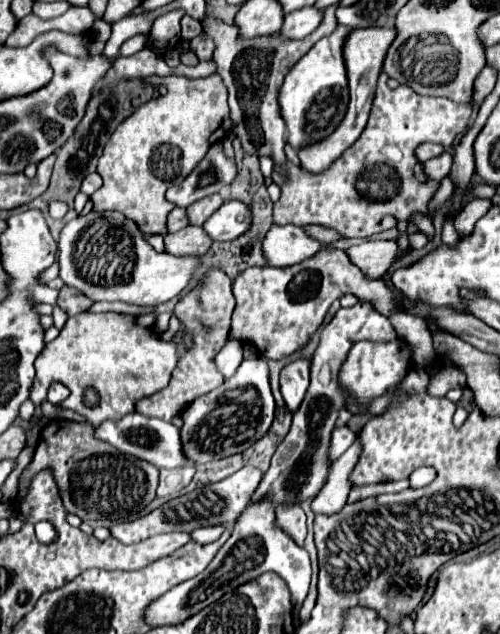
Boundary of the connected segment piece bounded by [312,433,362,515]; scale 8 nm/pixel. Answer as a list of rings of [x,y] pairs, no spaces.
[[[356,433],[356,441],[348,447],[344,455],[340,455],[340,459],[332,463],[326,487],[322,487],[322,491],[312,501],[314,513],[332,515],[332,513],[338,513],[346,505],[348,491],[352,487],[348,477],[350,477],[350,471],[356,467],[360,453],[362,453],[362,445],[360,445],[360,435]]]

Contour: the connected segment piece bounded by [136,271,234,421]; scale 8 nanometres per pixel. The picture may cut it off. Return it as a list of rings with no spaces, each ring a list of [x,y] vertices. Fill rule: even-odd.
[[[212,271],[196,289],[192,289],[174,309],[174,315],[182,321],[182,331],[178,331],[174,343],[180,347],[180,361],[172,373],[170,385],[160,389],[158,393],[142,399],[136,403],[136,411],[148,417],[160,417],[164,421],[172,421],[172,417],[180,415],[196,397],[216,389],[224,383],[222,373],[216,369],[214,357],[224,347],[230,331],[230,315],[234,309],[234,295],[232,295],[232,281],[222,271]],[[182,337],[192,337],[192,349],[182,349]]]

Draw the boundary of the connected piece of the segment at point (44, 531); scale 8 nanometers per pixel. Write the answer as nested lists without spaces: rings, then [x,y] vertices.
[[[48,521],[36,523],[34,529],[36,529],[36,537],[38,537],[42,543],[50,543],[50,541],[54,541],[54,537],[56,537],[56,531],[54,531],[52,523],[48,523]]]

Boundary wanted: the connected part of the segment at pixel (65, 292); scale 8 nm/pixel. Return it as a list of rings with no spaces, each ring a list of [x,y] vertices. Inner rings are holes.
[[[62,287],[60,289],[60,295],[58,295],[58,307],[62,311],[66,311],[70,317],[76,315],[76,313],[82,313],[86,309],[90,309],[94,301],[88,299],[86,295],[82,295],[78,289],[72,289],[72,287]]]

